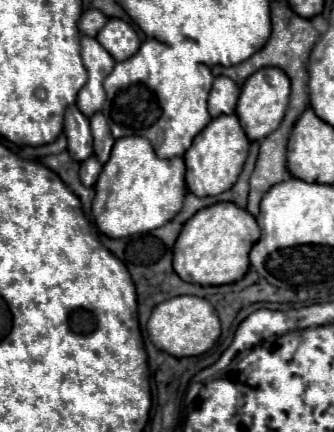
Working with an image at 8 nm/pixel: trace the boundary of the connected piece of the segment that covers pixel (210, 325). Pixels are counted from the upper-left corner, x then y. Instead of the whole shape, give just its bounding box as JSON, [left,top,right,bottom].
[146,296,220,358]

